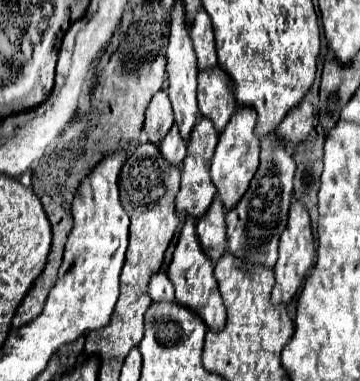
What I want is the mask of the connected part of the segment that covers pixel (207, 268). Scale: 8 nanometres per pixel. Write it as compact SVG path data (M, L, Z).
M187 218L187 222L181 228L177 248L175 248L171 264L167 268L167 276L169 276L171 284L175 286L175 302L177 304L197 312L201 316L201 320L205 322L207 330L215 330L215 332L223 330L223 326L225 326L225 306L223 306L223 300L221 300L221 294L219 294L219 288L217 288L217 280L213 276L213 264L205 256L205 252L201 250L199 240L195 236L195 220L193 218Z

